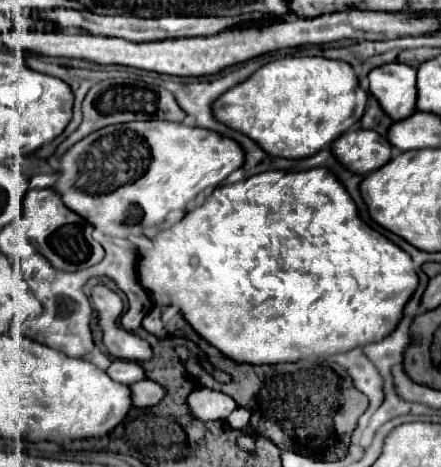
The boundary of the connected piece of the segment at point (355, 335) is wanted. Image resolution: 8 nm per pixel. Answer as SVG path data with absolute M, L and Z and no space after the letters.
M313 168L313 170L303 170L303 172L271 170L271 172L249 176L247 180L241 180L235 184L225 184L225 186L215 188L203 206L195 208L193 212L187 212L181 222L173 224L167 230L161 230L153 238L153 248L141 252L139 274L141 274L143 286L151 292L153 300L159 306L167 306L167 304L177 306L181 314L185 316L185 320L207 342L223 350L225 356L237 362L249 362L249 364L297 362L309 356L327 358L339 352L349 352L353 348L363 348L367 344L379 342L383 340L383 336L389 336L395 330L395 324L399 324L399 316L403 316L403 308L407 300L411 300L411 296L415 294L419 286L419 276L411 268L411 256L359 218L353 198L349 196L341 180L327 168Z

